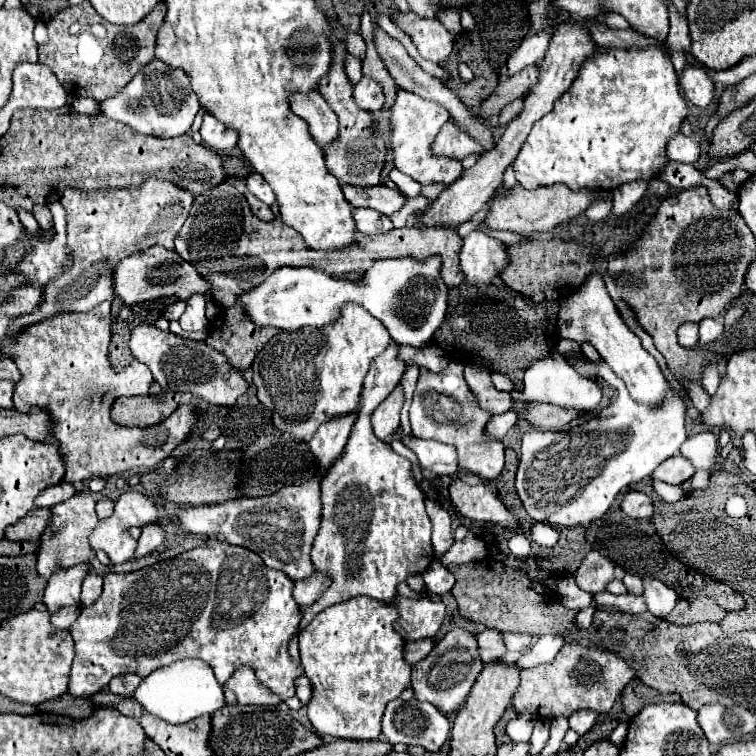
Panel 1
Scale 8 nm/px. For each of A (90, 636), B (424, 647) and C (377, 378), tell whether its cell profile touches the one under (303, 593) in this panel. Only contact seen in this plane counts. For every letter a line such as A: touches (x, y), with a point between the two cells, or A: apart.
A: touches (294, 599)
B: apart
C: touches (324, 591)

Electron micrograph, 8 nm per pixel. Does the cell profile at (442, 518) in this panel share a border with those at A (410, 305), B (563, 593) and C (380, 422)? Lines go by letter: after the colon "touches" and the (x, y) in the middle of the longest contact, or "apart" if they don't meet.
A: apart
B: apart
C: apart

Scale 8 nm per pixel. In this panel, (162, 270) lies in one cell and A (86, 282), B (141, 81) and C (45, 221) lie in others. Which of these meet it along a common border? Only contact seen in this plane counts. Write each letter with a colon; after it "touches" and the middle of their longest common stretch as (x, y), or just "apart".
A: touches (135, 255)
B: apart
C: apart

